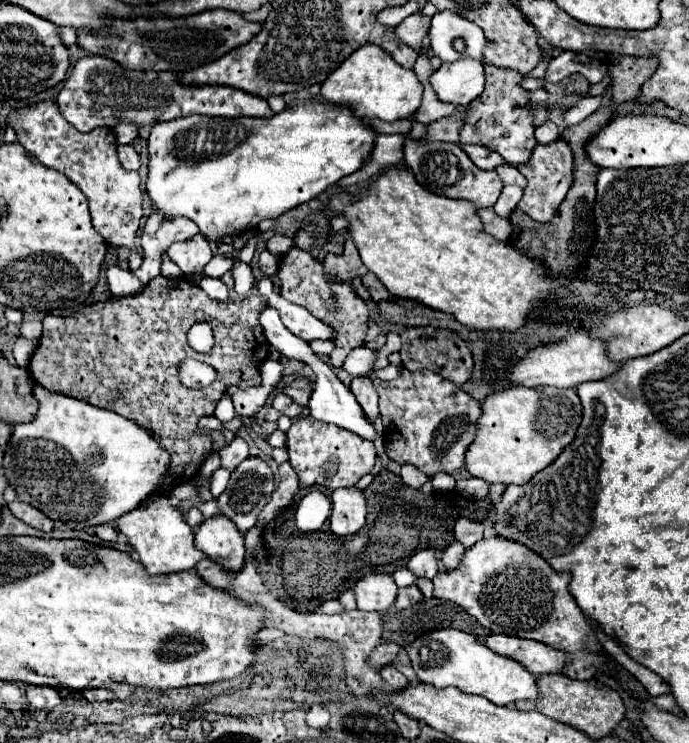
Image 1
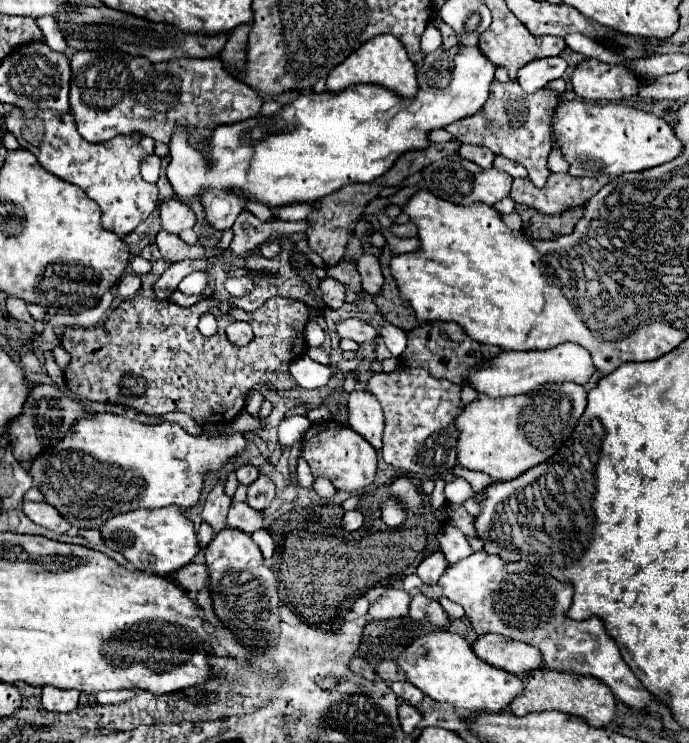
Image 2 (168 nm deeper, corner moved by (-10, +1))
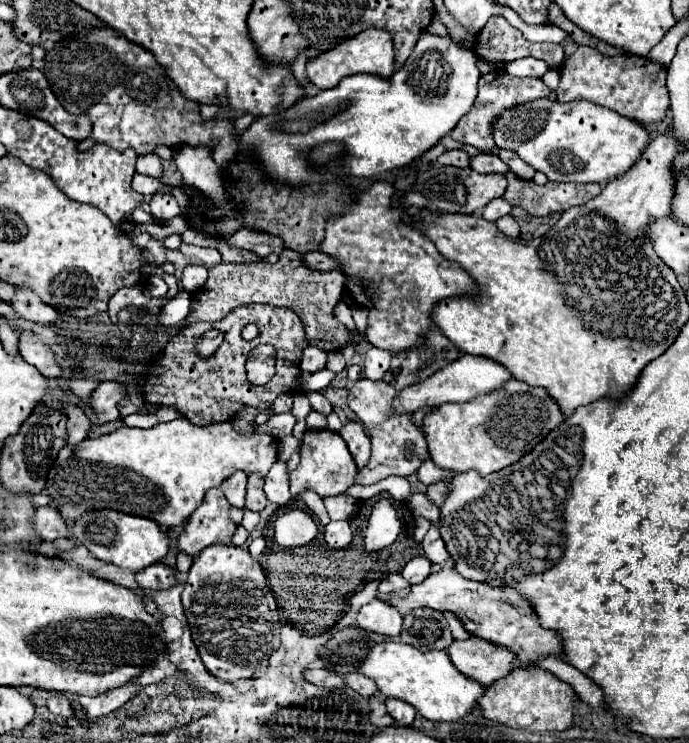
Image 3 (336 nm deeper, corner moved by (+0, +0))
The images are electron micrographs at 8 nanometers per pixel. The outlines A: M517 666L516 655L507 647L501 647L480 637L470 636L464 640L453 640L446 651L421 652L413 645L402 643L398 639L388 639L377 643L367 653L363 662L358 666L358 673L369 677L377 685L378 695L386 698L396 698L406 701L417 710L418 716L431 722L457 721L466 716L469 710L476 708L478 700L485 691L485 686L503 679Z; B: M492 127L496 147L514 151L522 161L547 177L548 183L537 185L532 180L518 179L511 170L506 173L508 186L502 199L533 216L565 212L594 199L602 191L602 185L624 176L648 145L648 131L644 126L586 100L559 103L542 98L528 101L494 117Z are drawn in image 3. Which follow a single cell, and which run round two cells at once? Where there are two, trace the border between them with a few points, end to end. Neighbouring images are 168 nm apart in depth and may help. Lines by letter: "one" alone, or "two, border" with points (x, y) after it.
A: two, border (446, 651), (448, 658), (458, 672), (462, 672), (484, 686)
B: two, border (548, 182), (598, 182), (601, 185)

